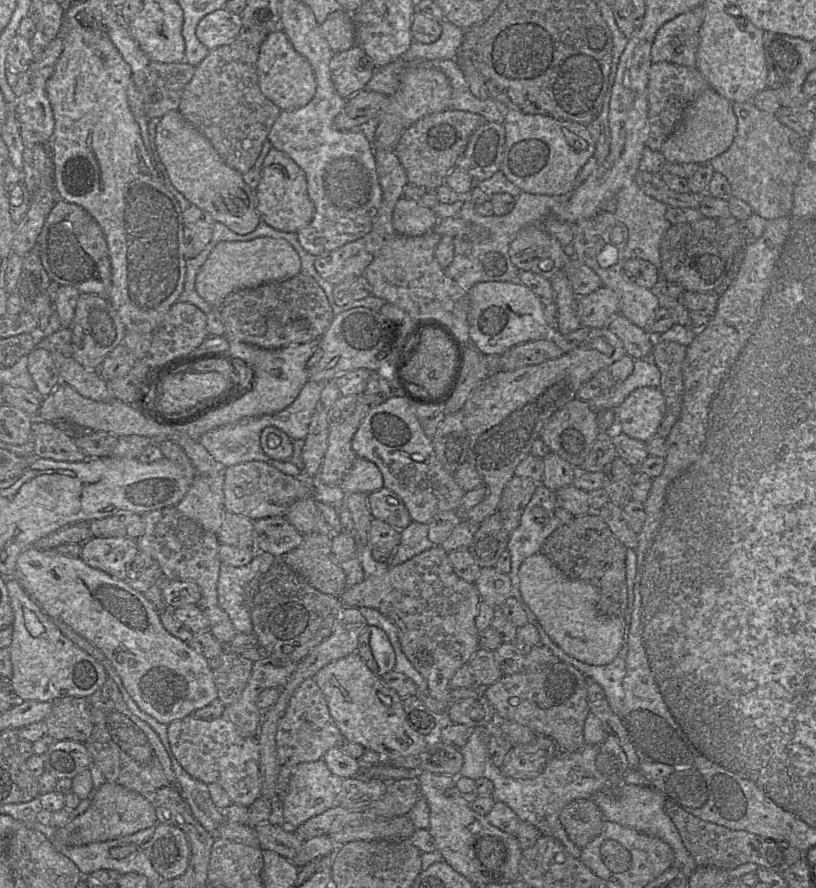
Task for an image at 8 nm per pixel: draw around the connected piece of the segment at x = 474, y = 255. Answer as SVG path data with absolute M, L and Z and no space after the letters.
M521 192L515 200L513 209L504 215L482 216L476 211L476 205L467 196L464 198L463 205L457 215L462 220L481 226L485 230L485 239L482 241L469 241L460 238L454 238L454 257L450 265L444 269L447 277L454 280L462 289L469 289L479 282L489 281L517 281L519 269L512 263L509 257L509 247L521 229L528 225L540 224L550 235L555 237L561 244L567 257L573 257L573 242L575 225L560 219L561 207L566 205L569 200L569 194L545 195Z

